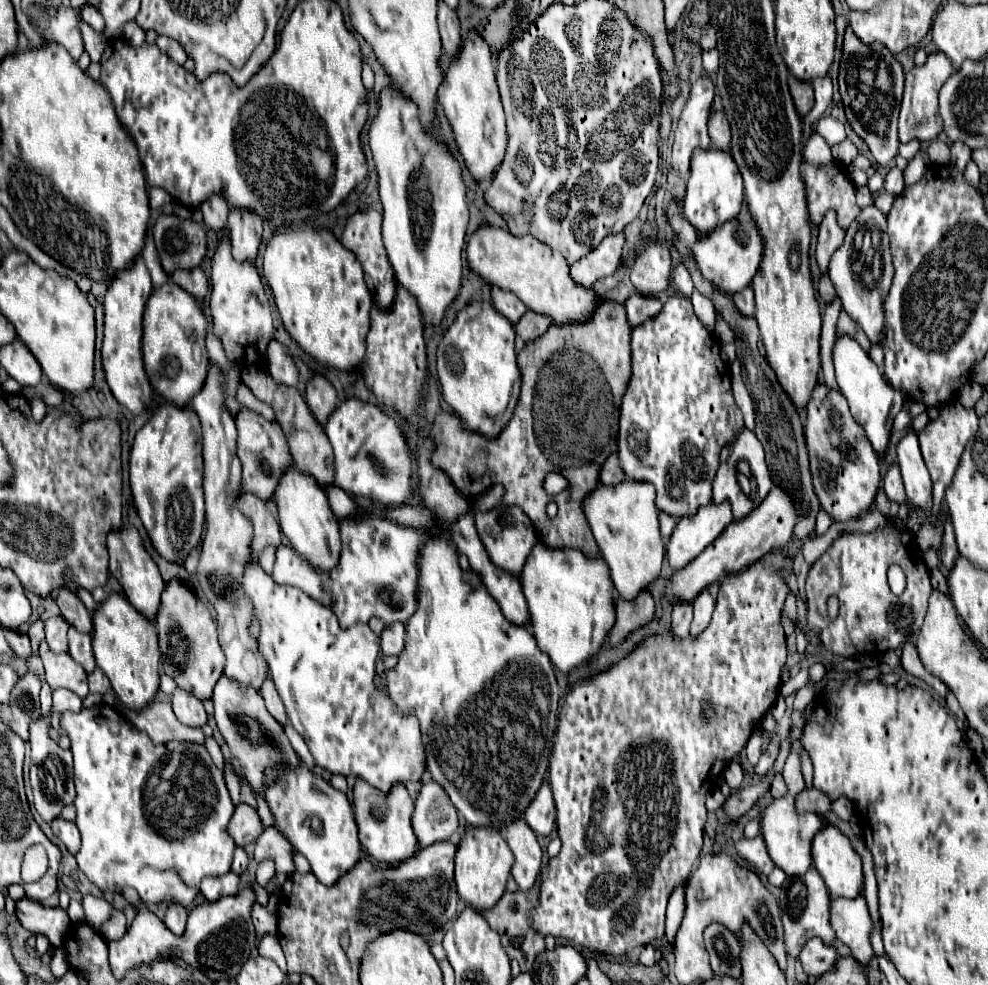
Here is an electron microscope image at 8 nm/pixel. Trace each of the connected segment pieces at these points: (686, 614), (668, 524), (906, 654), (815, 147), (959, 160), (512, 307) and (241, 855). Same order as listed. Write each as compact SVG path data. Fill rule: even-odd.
M676 604L672 610L672 632L676 638L686 638L692 622L692 604Z
M660 512L660 530L662 530L662 540L664 540L664 542L670 538L676 522L678 522L678 520L676 520L674 516L668 516L668 514Z
M910 640L904 642L900 660L902 660L902 666L904 666L904 670L906 670L908 674L914 674L916 678L920 678L920 680L924 680L926 684L930 684L942 698L948 694L948 688L942 684L942 680L938 680L934 674L930 674L930 672L924 668L924 664L922 664L920 658L918 658L916 646L914 646Z
M812 134L812 138L806 142L804 146L804 154L806 154L806 160L810 162L818 162L818 164L826 164L826 162L832 162L832 152L830 152L830 146L826 144L826 140L820 136L820 134Z
M954 142L952 144L952 162L960 168L960 170L964 170L966 168L966 164L970 162L970 154L972 154L972 150L966 146L966 144L962 144L962 142Z
M492 286L492 302L494 302L494 308L506 316L512 324L516 324L524 312L526 312L526 306L508 290L502 290L498 286Z
M236 846L234 850L234 860L232 860L232 872L236 874L242 874L246 870L246 864L248 864L248 856L244 852L242 846Z

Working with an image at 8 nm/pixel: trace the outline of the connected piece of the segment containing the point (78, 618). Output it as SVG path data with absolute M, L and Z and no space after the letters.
M62 588L58 598L56 598L64 620L74 626L80 632L90 632L92 630L92 614L86 610L86 606L82 604L82 600L68 588Z

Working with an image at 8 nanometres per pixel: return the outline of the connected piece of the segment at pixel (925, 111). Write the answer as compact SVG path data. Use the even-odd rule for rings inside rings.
M942 52L930 54L924 66L912 66L906 72L904 96L902 96L900 120L898 120L900 142L910 142L914 138L916 140L936 140L936 136L942 132L942 122L938 116L938 90L952 76L952 72L954 72L952 62Z

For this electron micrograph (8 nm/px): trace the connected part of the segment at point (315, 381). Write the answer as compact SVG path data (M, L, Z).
M314 376L306 386L306 404L312 410L314 418L320 422L320 426L326 424L328 416L338 406L338 396L332 384L324 376Z

